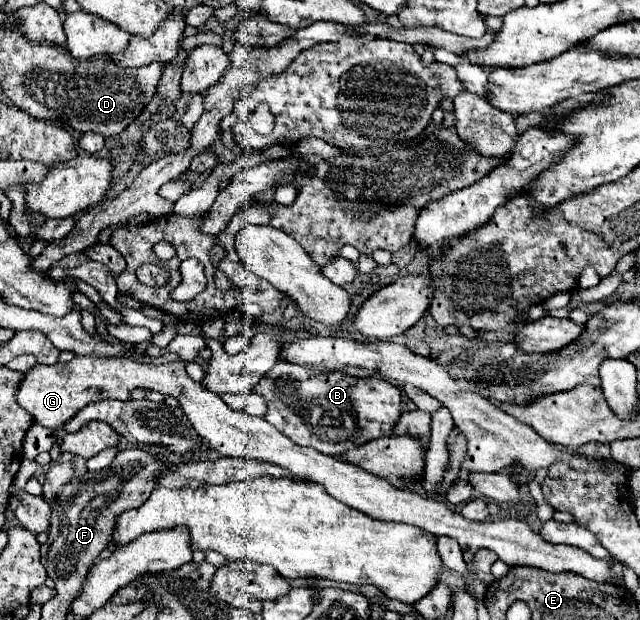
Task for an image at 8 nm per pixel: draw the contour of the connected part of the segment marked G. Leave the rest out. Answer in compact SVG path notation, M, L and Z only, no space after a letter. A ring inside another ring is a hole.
M177 335L168 345L170 353L175 353L181 361L166 363L166 365L148 365L132 359L102 359L102 357L74 357L70 363L54 363L54 365L36 365L30 369L16 393L16 401L24 407L34 421L48 429L58 429L66 421L70 421L82 407L94 401L104 399L120 399L128 401L134 389L150 389L158 391L166 397L176 397L180 407L184 409L188 421L194 425L198 435L210 443L216 451L226 457L250 457L258 461L268 461L288 469L294 475L306 477L326 487L326 491L338 501L374 517L380 521L396 521L420 527L432 535L448 535L454 537L464 553L464 561L468 569L486 585L495 581L491 573L483 573L472 566L476 551L490 549L494 551L506 565L532 565L550 573L572 571L590 581L624 585L622 577L612 571L612 561L594 559L586 551L570 545L546 543L540 533L536 533L528 523L516 519L500 519L500 521L470 521L460 513L452 511L446 503L412 493L408 489L394 487L384 479L376 479L374 475L362 471L360 467L346 465L330 455L318 453L312 447L300 447L292 443L286 435L282 435L274 425L270 425L264 417L252 417L240 411L230 409L218 395L206 391L200 383L188 377L186 362L194 361L200 349L206 347L201 336Z

